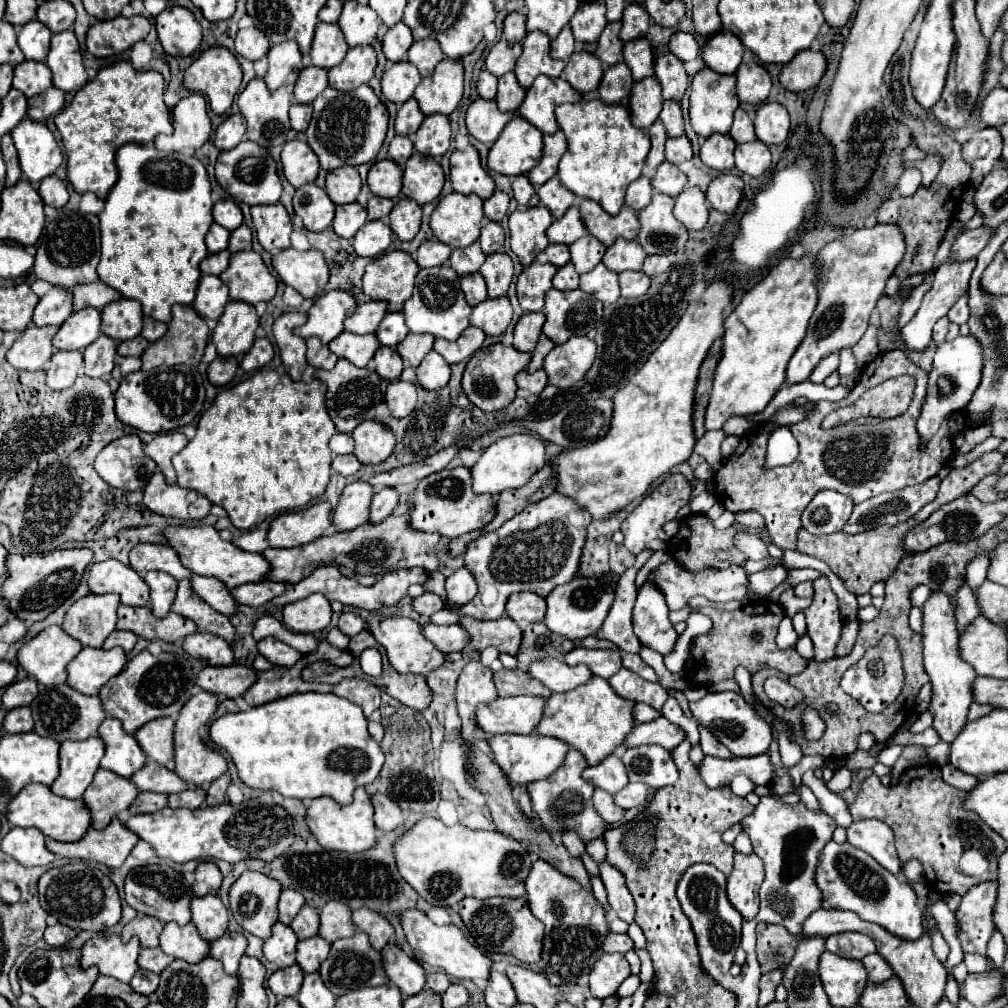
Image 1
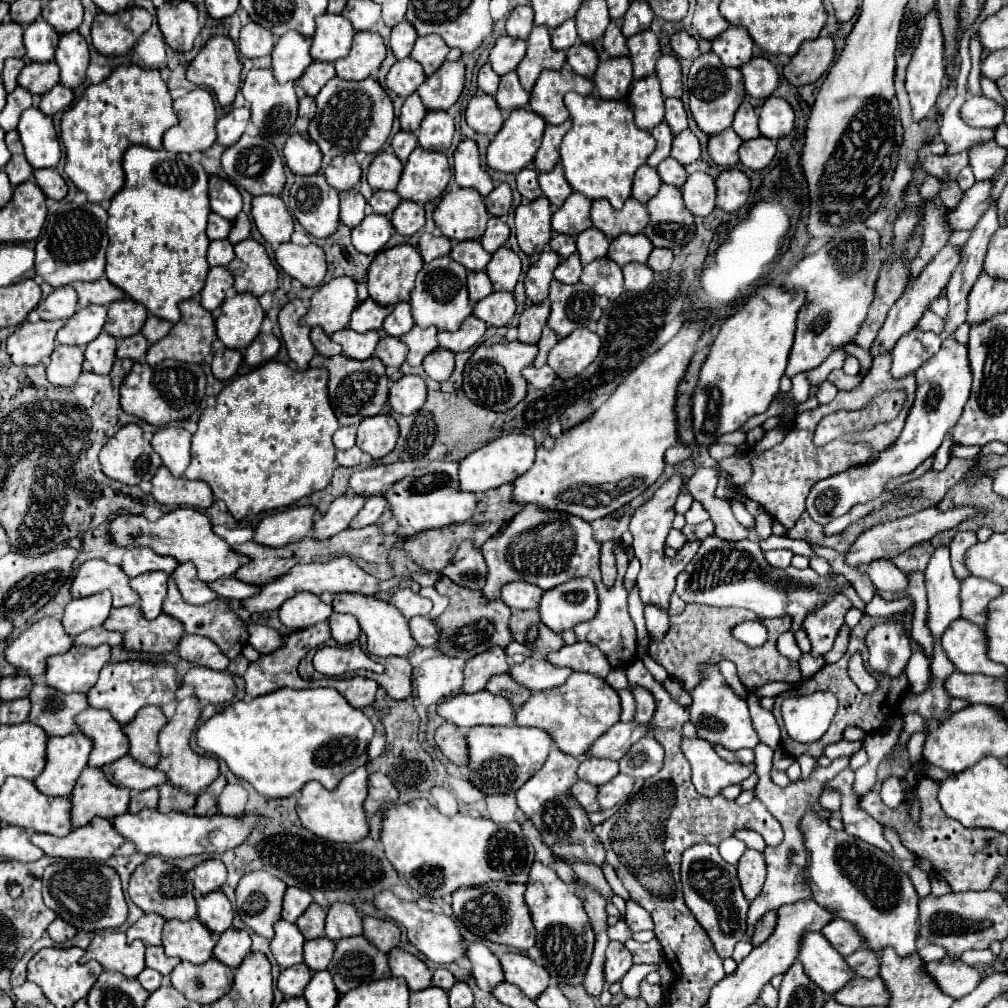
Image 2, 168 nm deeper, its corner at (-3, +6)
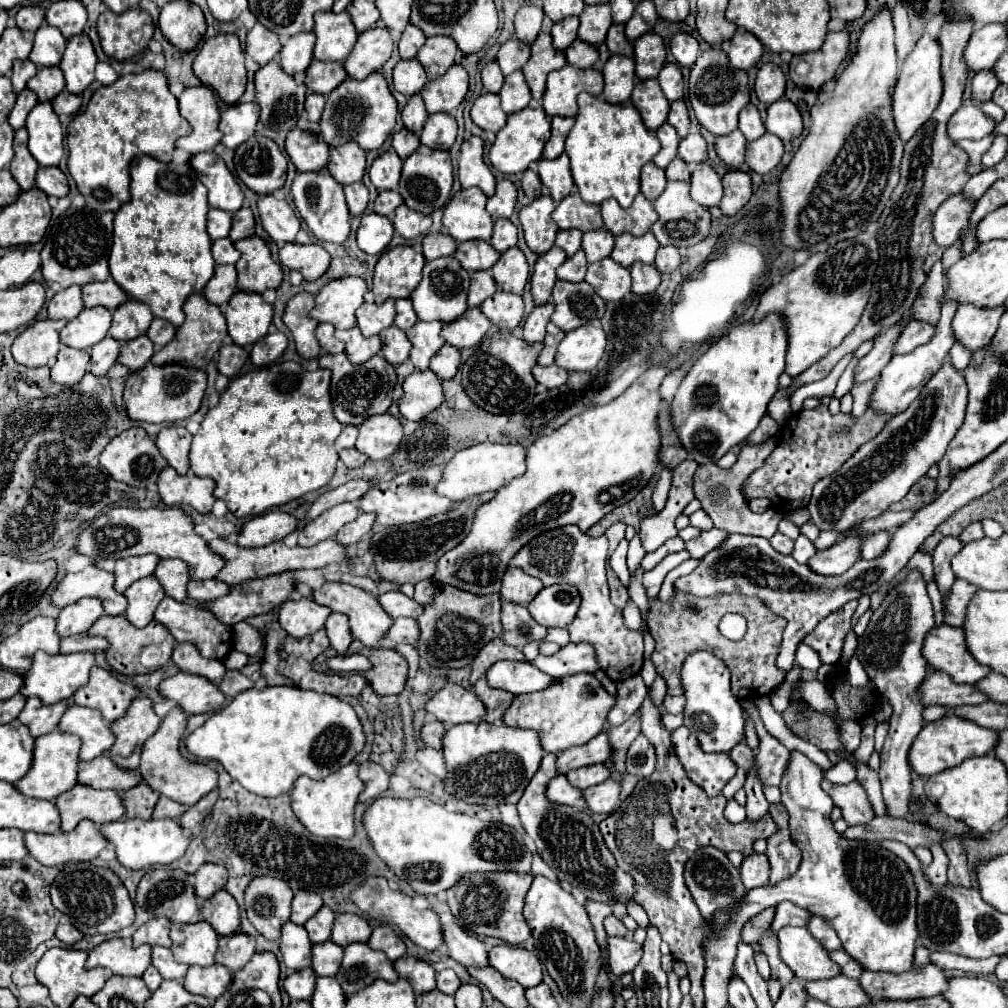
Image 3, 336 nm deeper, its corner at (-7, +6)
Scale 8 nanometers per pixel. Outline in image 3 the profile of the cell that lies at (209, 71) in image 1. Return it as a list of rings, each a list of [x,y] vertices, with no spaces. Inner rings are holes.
[[[215,35],[205,39],[201,51],[197,53],[195,61],[193,61],[193,71],[195,75],[201,79],[203,85],[211,87],[221,101],[225,101],[227,105],[233,105],[239,101],[239,97],[245,91],[245,83],[247,83],[247,69],[245,69],[245,55],[241,49],[241,43],[237,39],[237,35]]]

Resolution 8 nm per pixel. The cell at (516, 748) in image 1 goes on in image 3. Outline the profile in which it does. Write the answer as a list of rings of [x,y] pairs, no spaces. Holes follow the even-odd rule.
[[[453,725],[443,735],[443,759],[447,779],[443,779],[445,793],[471,803],[495,807],[501,803],[517,803],[539,769],[541,763],[539,735],[531,729],[513,729],[507,725]]]

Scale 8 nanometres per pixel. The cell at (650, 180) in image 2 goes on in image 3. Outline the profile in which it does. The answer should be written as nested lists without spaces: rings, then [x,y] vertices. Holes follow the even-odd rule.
[[[647,163],[643,169],[641,169],[641,193],[653,201],[655,197],[659,197],[663,193],[667,185],[667,177],[665,177],[665,171],[655,167],[653,163]]]

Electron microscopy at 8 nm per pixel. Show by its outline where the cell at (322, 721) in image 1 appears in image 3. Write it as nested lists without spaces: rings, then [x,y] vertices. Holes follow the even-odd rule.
[[[283,685],[241,691],[225,709],[197,727],[185,739],[185,747],[197,759],[221,763],[247,791],[277,797],[289,793],[301,775],[325,779],[351,763],[363,751],[365,735],[349,703],[327,693]]]

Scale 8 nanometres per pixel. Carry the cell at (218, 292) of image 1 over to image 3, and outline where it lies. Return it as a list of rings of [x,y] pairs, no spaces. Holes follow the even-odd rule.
[[[217,265],[215,275],[207,283],[203,295],[213,305],[225,305],[233,293],[237,293],[237,271],[235,265]]]

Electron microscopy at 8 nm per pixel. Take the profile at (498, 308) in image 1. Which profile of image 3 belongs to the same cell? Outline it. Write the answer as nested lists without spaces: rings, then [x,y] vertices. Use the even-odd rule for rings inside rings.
[[[497,291],[481,305],[481,311],[495,327],[513,331],[523,319],[523,299],[515,293]]]

